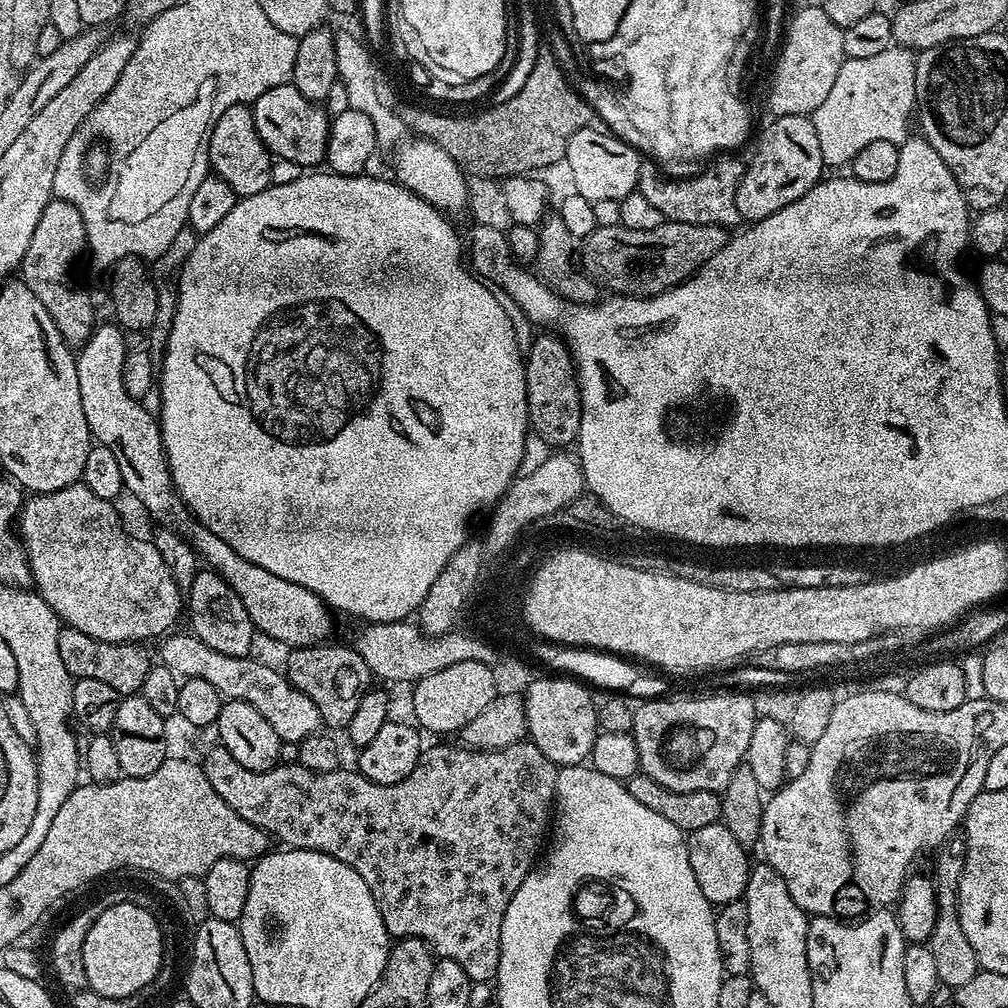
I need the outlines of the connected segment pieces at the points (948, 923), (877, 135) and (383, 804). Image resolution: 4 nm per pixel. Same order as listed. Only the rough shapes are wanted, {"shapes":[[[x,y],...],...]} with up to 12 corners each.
{"shapes":[[[963,835],[935,849],[936,921],[926,943],[940,982],[966,986],[981,971],[962,930]],[[913,49],[845,59],[811,114],[829,169],[901,145]],[[425,747],[402,782],[300,763],[214,794],[346,862],[389,937],[496,979],[558,768]]]}

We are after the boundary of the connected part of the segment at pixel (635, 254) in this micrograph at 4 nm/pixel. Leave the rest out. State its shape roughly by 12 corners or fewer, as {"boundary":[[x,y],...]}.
{"boundary":[[665,220],[596,228],[587,275],[621,296],[657,296],[695,276],[727,228]]}

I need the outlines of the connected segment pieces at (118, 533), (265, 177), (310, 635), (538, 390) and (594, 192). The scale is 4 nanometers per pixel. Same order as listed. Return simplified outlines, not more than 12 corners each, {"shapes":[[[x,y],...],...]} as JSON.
{"shapes":[[[83,482],[29,495],[18,535],[67,627],[155,641],[182,589]],[[235,104],[214,122],[208,163],[237,197],[272,183],[274,157],[254,114]],[[125,333],[79,349],[82,414],[129,492],[242,598],[257,633],[309,648],[333,613],[242,558],[176,493],[157,417],[126,394]],[[537,335],[524,362],[528,423],[553,449],[579,441],[572,352]],[[596,126],[564,155],[571,187],[592,202],[637,191],[640,152]]]}

